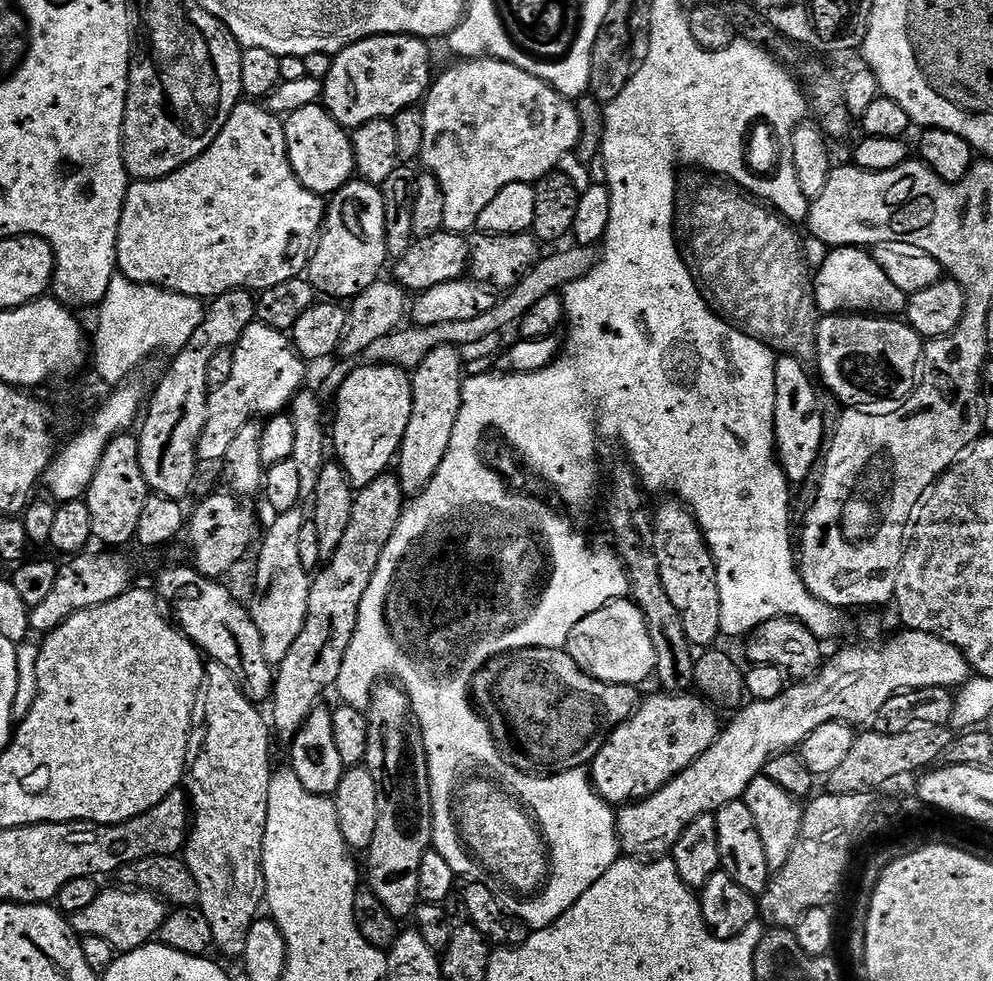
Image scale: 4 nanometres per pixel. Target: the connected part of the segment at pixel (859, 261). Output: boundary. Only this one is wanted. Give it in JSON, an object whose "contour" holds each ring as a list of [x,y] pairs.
{"contour":[[[860,246],[850,248],[833,248],[827,253],[824,265],[814,272],[814,296],[816,304],[824,314],[875,314],[880,318],[896,318],[907,313],[909,293],[898,290],[890,278],[886,278],[886,270],[878,266],[875,255]]]}

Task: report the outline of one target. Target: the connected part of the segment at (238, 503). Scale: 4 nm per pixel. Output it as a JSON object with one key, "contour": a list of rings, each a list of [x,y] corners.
{"contour":[[[228,490],[208,496],[196,509],[186,524],[186,536],[192,539],[194,567],[201,576],[224,578],[224,575],[243,558],[252,544],[252,531],[256,528],[256,516],[250,503]]]}

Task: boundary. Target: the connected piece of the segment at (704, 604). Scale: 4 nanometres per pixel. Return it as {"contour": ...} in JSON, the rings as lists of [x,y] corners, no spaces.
{"contour":[[[668,498],[660,509],[655,509],[652,516],[652,545],[654,554],[658,560],[658,574],[662,574],[662,586],[670,602],[674,602],[678,614],[682,614],[682,626],[686,626],[686,638],[692,646],[704,650],[715,645],[716,639],[721,639],[720,626],[720,591],[718,590],[718,578],[716,577],[716,559],[712,557],[712,551],[704,540],[704,532],[687,506],[675,498]]]}

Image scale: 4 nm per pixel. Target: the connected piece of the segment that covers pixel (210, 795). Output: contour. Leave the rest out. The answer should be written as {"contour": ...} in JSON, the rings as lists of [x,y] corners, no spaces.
{"contour":[[[215,662],[207,665],[206,683],[202,689],[202,716],[204,712],[205,724],[204,741],[200,744],[200,753],[197,756],[195,753],[194,759],[186,772],[186,795],[190,801],[190,827],[188,829],[188,839],[184,841],[182,859],[184,865],[190,870],[190,874],[194,874],[194,882],[198,884],[198,894],[200,895],[198,906],[204,911],[206,922],[210,924],[210,934],[212,935],[215,951],[218,950],[224,956],[236,956],[236,958],[243,957],[246,950],[246,934],[250,934],[250,926],[261,915],[262,909],[266,904],[264,898],[264,835],[266,834],[266,814],[268,813],[268,791],[270,790],[270,782],[274,771],[271,752],[274,736],[270,731],[270,724],[266,719],[265,713],[263,716],[260,711],[261,709],[257,705],[246,698],[246,694],[242,694],[234,674],[230,674],[230,670],[226,670],[226,666]]]}

